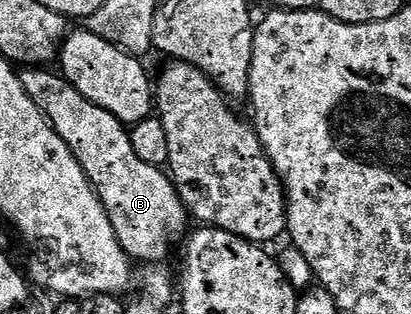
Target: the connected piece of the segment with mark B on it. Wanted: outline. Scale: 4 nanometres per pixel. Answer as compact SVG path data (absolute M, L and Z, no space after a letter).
M27 70L22 73L25 94L29 94L29 98L54 126L56 134L62 138L65 146L75 155L81 170L87 175L87 180L99 196L99 201L103 203L119 244L128 257L135 262L166 261L171 240L178 241L188 231L187 220L189 221L189 213L184 208L175 185L171 183L170 175L163 168L145 166L145 162L141 162L137 154L133 154L130 131L120 120L113 118L113 114L101 110L99 106L86 100L69 81L63 79L62 75L55 73L54 76L47 71L51 70Z

